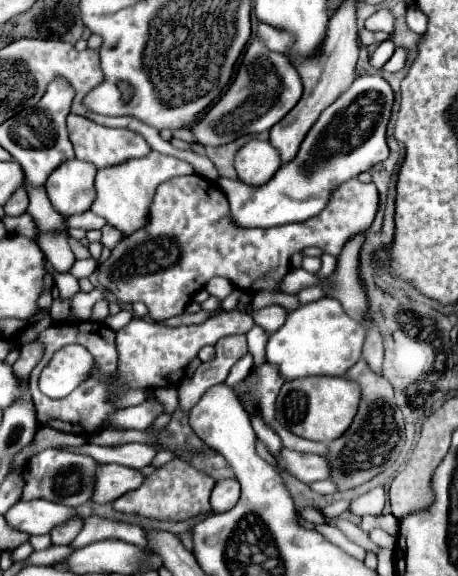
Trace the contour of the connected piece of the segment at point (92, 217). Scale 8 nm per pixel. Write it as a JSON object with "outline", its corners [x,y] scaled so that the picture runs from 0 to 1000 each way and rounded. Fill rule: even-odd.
{"outline":[[[201,365],[179,368],[179,372],[162,372],[146,382],[153,396],[183,396],[183,399],[223,399],[223,392],[231,389],[227,378],[214,378]]]}

